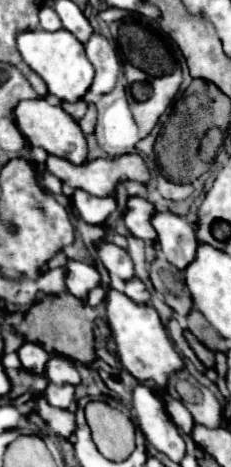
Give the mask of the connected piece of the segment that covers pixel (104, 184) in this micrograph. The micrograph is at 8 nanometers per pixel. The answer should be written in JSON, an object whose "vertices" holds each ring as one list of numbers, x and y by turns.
{"vertices":[[125,153,125,155,119,155,115,159,93,159,93,161,87,161,87,163,79,165,79,167,73,165,73,163,67,163,67,159,51,155,45,161,45,171,53,173,55,177,59,177,69,187,73,187,73,189,79,187,79,189,83,189,83,191,87,191,87,193,91,193,95,197,107,197,107,195,111,195,117,189,117,185,123,183,123,181,137,181,139,185,147,185,149,183,147,163,137,153]]}

